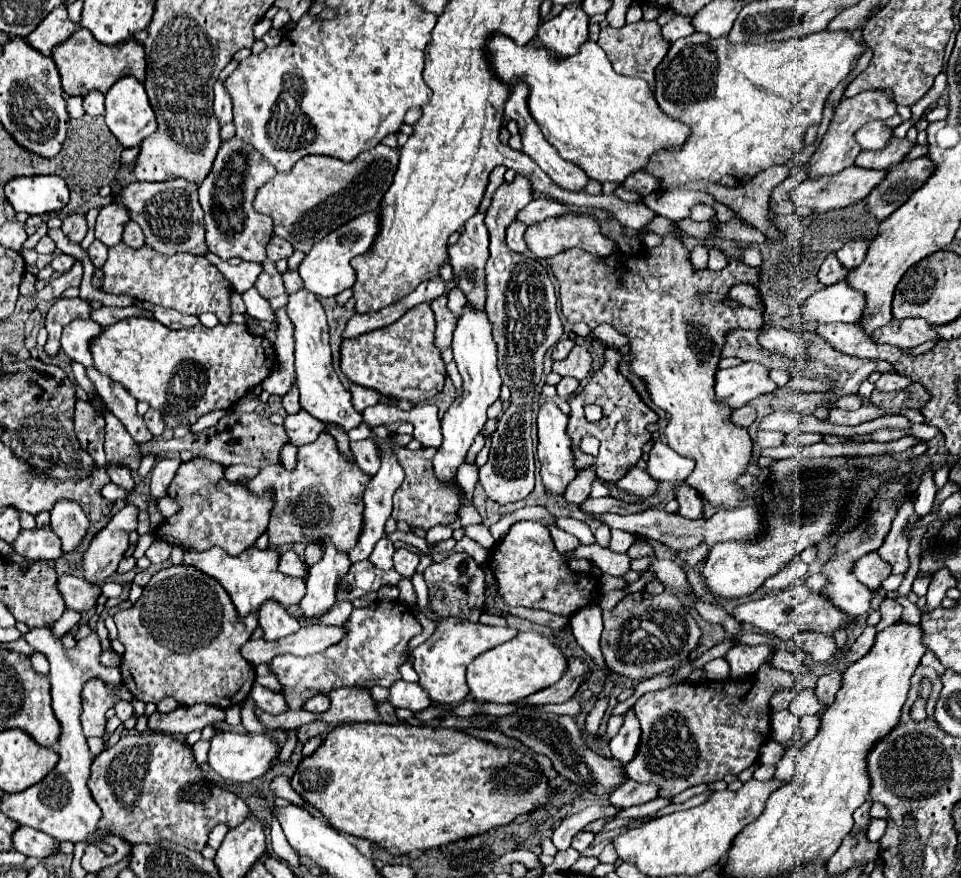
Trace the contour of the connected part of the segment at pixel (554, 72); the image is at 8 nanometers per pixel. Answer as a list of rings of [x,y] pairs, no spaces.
[[[495,32],[493,36],[487,38],[487,46],[485,46],[485,50],[487,50],[489,68],[491,68],[491,72],[495,74],[497,80],[501,80],[503,84],[507,84],[509,88],[515,88],[515,82],[519,82],[519,80],[523,80],[523,82],[529,86],[527,108],[529,108],[529,114],[533,116],[533,120],[537,120],[537,124],[539,124],[539,128],[541,128],[545,140],[547,140],[551,146],[555,146],[557,152],[559,152],[565,160],[575,162],[577,166],[581,166],[581,168],[587,172],[589,178],[593,178],[593,180],[597,180],[597,182],[601,182],[601,184],[603,184],[603,182],[619,182],[619,184],[621,184],[631,172],[635,172],[635,170],[643,170],[645,164],[647,164],[647,160],[649,160],[649,156],[651,156],[655,150],[659,150],[659,148],[667,148],[667,146],[679,146],[679,144],[683,144],[683,140],[687,140],[687,136],[689,136],[689,128],[687,128],[685,124],[681,124],[679,120],[667,118],[667,114],[663,114],[663,112],[659,110],[659,106],[655,104],[655,98],[653,98],[653,94],[651,94],[647,82],[645,82],[645,80],[639,80],[639,78],[619,76],[619,74],[611,68],[611,62],[607,60],[607,54],[605,54],[605,52],[599,48],[599,44],[595,44],[595,42],[585,42],[585,44],[581,44],[581,46],[579,46],[579,52],[573,54],[573,56],[555,58],[555,56],[553,56],[553,54],[551,54],[551,52],[539,42],[539,40],[533,40],[533,42],[525,44],[525,46],[519,46],[519,44],[515,44],[515,40],[511,40],[509,36],[505,36],[505,34],[501,34],[501,32]]]

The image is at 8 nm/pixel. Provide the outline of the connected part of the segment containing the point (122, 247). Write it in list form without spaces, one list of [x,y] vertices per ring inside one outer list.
[[[117,244],[109,250],[109,258],[103,266],[105,280],[103,290],[111,294],[125,294],[139,301],[148,301],[155,305],[171,308],[183,314],[199,316],[203,312],[213,312],[221,324],[229,324],[231,308],[229,294],[231,284],[225,276],[207,262],[205,256],[197,254],[161,254],[151,246],[131,248],[127,244]]]

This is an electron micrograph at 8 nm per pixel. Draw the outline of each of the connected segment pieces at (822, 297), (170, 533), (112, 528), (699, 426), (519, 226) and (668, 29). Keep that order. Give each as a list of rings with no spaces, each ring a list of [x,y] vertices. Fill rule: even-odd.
[[[837,282],[831,286],[823,286],[819,292],[809,296],[801,306],[801,326],[805,330],[815,330],[819,324],[835,324],[835,322],[857,322],[863,312],[865,296],[855,292],[845,282]]]
[[[193,458],[179,466],[169,486],[169,496],[179,504],[179,512],[157,526],[155,538],[195,552],[221,546],[231,556],[239,556],[265,532],[271,512],[269,496],[251,496],[241,484],[225,480],[221,464],[203,458]]]
[[[127,504],[93,536],[83,556],[83,578],[87,582],[101,584],[115,574],[119,560],[129,548],[129,532],[137,530],[138,514],[137,506]]]
[[[665,236],[663,244],[657,248],[651,248],[647,252],[647,256],[645,254],[637,254],[637,256],[611,254],[609,258],[597,258],[589,252],[579,250],[579,248],[571,248],[571,250],[563,252],[561,256],[549,258],[549,264],[553,268],[555,278],[561,284],[561,288],[559,288],[561,308],[563,308],[563,314],[569,318],[569,322],[573,322],[573,324],[585,322],[589,328],[597,328],[599,324],[607,322],[607,324],[613,324],[619,334],[625,334],[629,338],[633,372],[647,382],[647,388],[649,388],[649,394],[651,394],[651,400],[655,402],[655,406],[659,406],[667,414],[671,414],[671,420],[665,428],[667,444],[675,452],[695,460],[695,468],[685,482],[691,488],[695,488],[707,504],[711,504],[715,508],[733,510],[733,508],[741,506],[749,496],[737,484],[737,480],[739,480],[739,476],[743,476],[747,472],[747,466],[753,456],[753,446],[751,446],[751,438],[749,438],[747,430],[729,422],[731,408],[721,408],[715,402],[713,384],[715,384],[715,370],[717,370],[717,362],[719,362],[719,352],[725,344],[725,334],[733,328],[759,330],[763,324],[763,314],[759,310],[753,310],[747,306],[731,308],[731,306],[721,304],[721,300],[727,298],[725,294],[733,284],[749,282],[749,284],[757,286],[759,268],[751,268],[751,266],[737,262],[733,258],[733,260],[729,260],[727,268],[723,268],[719,272],[705,270],[705,272],[697,274],[691,268],[689,252],[673,236]],[[701,292],[709,292],[705,302],[699,302]]]
[[[513,220],[507,228],[507,236],[505,236],[505,242],[511,250],[515,252],[525,252],[527,246],[525,246],[525,240],[523,240],[523,234],[527,230],[527,224],[523,224],[521,220]]]
[[[677,16],[673,18],[669,24],[663,26],[663,38],[667,42],[675,42],[679,38],[685,38],[689,34],[693,34],[693,28],[691,28],[691,18],[685,18],[685,16]]]

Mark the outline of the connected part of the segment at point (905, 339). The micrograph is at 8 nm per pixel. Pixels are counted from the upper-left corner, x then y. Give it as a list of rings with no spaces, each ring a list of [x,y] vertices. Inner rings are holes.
[[[905,318],[905,320],[891,320],[887,326],[875,330],[871,338],[877,344],[891,344],[901,350],[905,348],[915,348],[923,342],[937,342],[939,336],[935,328],[923,320],[923,318]]]

